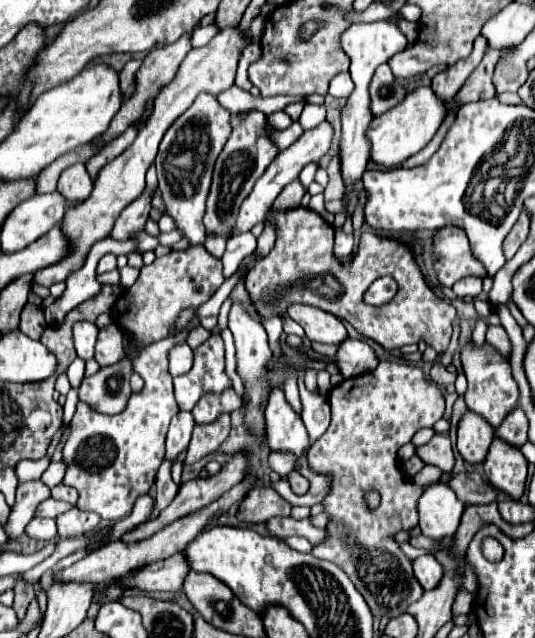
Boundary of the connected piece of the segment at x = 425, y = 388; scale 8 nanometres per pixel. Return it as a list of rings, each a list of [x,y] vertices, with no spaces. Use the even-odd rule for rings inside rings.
[[[380,361],[378,367],[366,375],[358,375],[352,379],[344,379],[340,385],[332,387],[328,393],[328,403],[332,409],[332,421],[326,433],[308,449],[308,467],[318,475],[332,475],[332,491],[324,497],[324,513],[330,517],[326,531],[328,539],[312,547],[312,555],[336,563],[356,585],[362,593],[364,601],[368,603],[372,615],[376,619],[392,619],[410,607],[410,603],[418,601],[420,595],[428,589],[436,589],[444,577],[444,567],[432,557],[422,555],[414,559],[414,573],[412,561],[402,553],[400,543],[394,539],[398,531],[410,531],[418,525],[416,503],[422,487],[416,487],[408,477],[402,475],[400,465],[396,463],[396,451],[412,439],[412,435],[422,427],[432,427],[444,415],[444,395],[440,387],[426,381],[420,367],[410,363],[396,363],[396,361]],[[364,489],[382,489],[382,499],[378,509],[368,511],[362,501]]]

